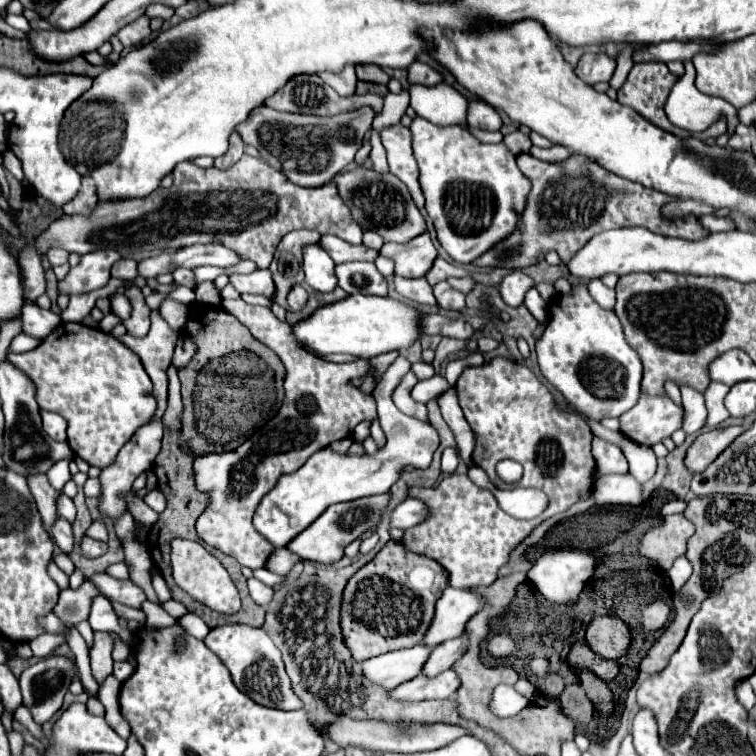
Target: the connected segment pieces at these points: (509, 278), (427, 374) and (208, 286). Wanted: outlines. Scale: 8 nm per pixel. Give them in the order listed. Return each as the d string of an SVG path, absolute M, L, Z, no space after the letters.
M515 270L503 278L503 282L499 284L499 292L501 292L501 298L507 306L517 308L523 304L527 290L533 286L535 286L535 280L531 276L527 276L521 270Z
M417 362L417 364L411 364L411 370L413 374L417 376L417 380L425 380L425 378L431 378L435 372L433 372L433 366L431 364L425 364L425 362Z
M203 282L195 288L195 296L199 304L217 304L219 302L219 290L213 286L213 282Z

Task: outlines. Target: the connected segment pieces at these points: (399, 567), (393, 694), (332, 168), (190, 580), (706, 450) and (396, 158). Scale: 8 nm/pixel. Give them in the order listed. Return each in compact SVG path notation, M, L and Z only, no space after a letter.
M389 540L383 546L383 550L379 550L375 554L375 558L371 562L367 562L359 572L355 572L349 578L349 582L343 590L341 622L339 624L341 624L341 632L343 632L343 644L351 652L353 660L363 662L367 658L373 658L367 654L379 656L385 652L411 648L411 646L419 644L425 630L431 624L435 602L437 602L437 598L441 598L445 586L447 586L447 574L441 564L433 562L431 558L419 556L419 554L409 554L403 546L399 546L399 542Z
M453 670L443 672L437 678L425 678L417 676L409 682L399 684L397 688L389 690L389 698L397 702L407 700L437 700L437 698L451 698L459 686L459 678Z
M263 104L255 108L241 126L237 126L237 132L245 144L255 146L263 160L275 170L283 172L293 184L317 188L329 184L339 170L353 162L373 118L375 110L371 106L337 116L307 116L279 112Z
M189 540L171 542L171 566L173 566L173 578L177 586L197 602L205 604L207 608L219 614L233 614L241 608L239 592L235 590L235 584L231 582L229 574L225 574L225 568L221 566L221 562L205 548L201 548L199 542L189 542Z
M727 426L727 428L717 428L705 434L699 434L691 448L687 450L685 456L685 466L691 474L699 474L705 470L731 442L741 434L745 426Z
M403 124L387 126L381 130L381 142L387 150L387 160L391 172L403 180L413 196L413 202L417 208L423 208L425 198L423 192L419 190L419 168L411 152L411 132Z

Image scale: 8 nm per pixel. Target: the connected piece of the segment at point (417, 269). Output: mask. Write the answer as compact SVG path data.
M423 232L405 244L383 244L381 256L395 262L395 276L423 278L431 270L437 250L429 238L429 232Z

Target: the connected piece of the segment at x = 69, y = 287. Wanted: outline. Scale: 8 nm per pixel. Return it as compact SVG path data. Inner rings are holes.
M95 250L81 256L81 262L59 282L61 294L79 294L103 288L111 278L111 266L121 260L117 250Z

